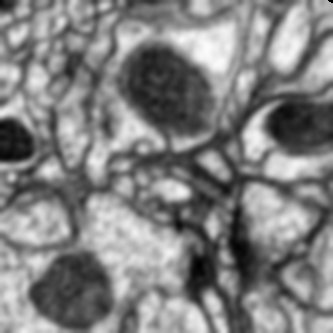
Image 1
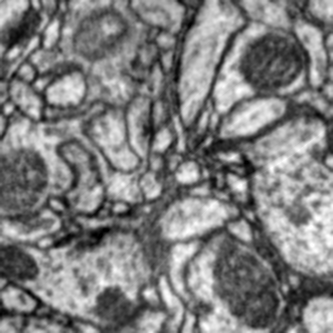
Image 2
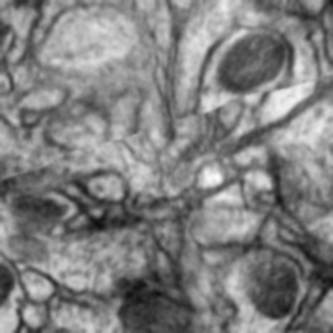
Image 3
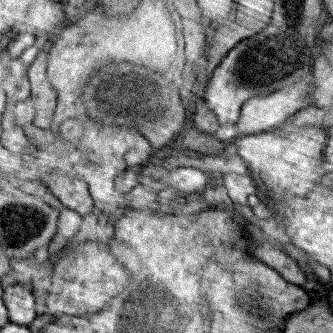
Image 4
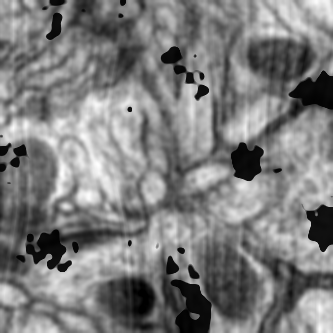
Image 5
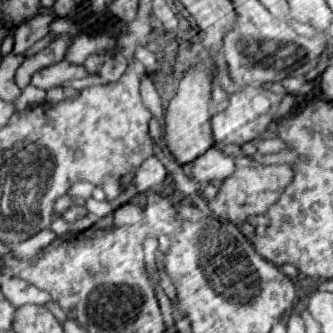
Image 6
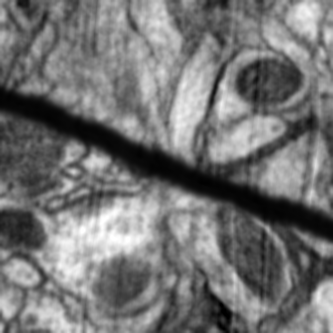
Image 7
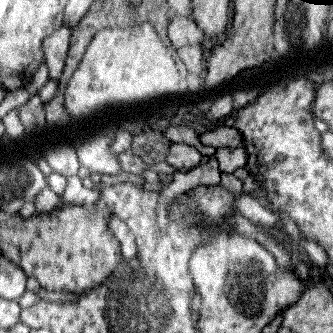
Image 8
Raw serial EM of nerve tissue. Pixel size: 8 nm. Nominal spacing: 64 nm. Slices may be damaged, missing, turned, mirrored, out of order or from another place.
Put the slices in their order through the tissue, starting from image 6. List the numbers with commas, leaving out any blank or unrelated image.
6, 5, 7, 2, 3, 8, 4, 1

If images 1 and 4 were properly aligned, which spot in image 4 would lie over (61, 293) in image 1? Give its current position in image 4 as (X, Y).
(143, 328)

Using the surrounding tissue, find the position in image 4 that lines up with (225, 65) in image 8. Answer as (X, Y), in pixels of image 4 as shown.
(223, 38)

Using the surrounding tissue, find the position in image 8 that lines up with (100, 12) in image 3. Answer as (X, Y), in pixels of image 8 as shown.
(124, 35)

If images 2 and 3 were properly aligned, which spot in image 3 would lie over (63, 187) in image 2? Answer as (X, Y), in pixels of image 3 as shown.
(87, 175)

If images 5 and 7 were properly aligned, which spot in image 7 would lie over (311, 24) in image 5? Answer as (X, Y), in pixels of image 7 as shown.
(292, 42)

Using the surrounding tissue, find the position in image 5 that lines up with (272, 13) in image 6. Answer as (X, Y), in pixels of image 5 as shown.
(279, 14)

